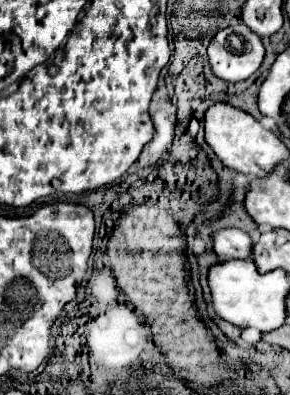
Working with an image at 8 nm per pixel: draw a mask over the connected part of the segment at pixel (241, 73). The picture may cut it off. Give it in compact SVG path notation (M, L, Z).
M245 24L219 30L207 48L213 74L227 82L247 80L261 66L263 56L261 38L249 32Z

